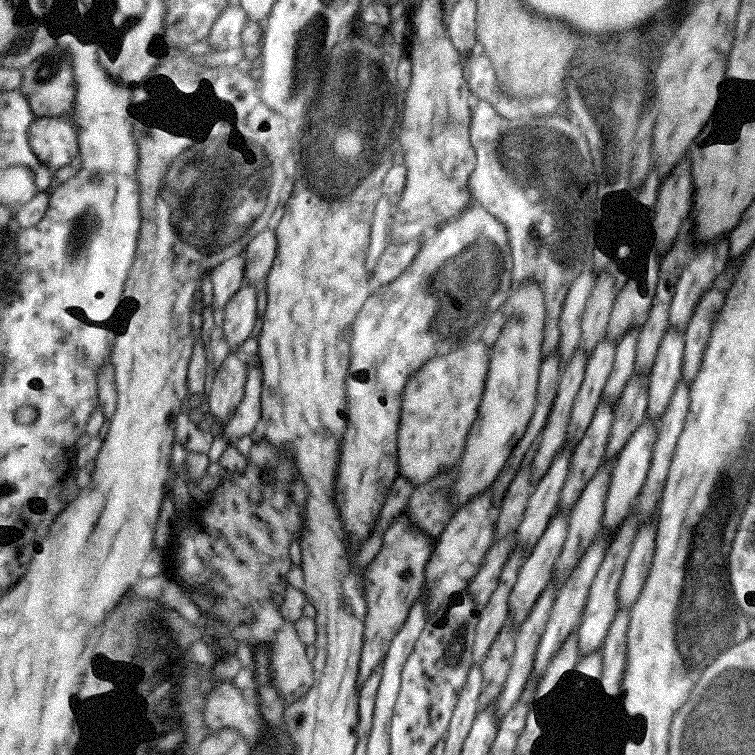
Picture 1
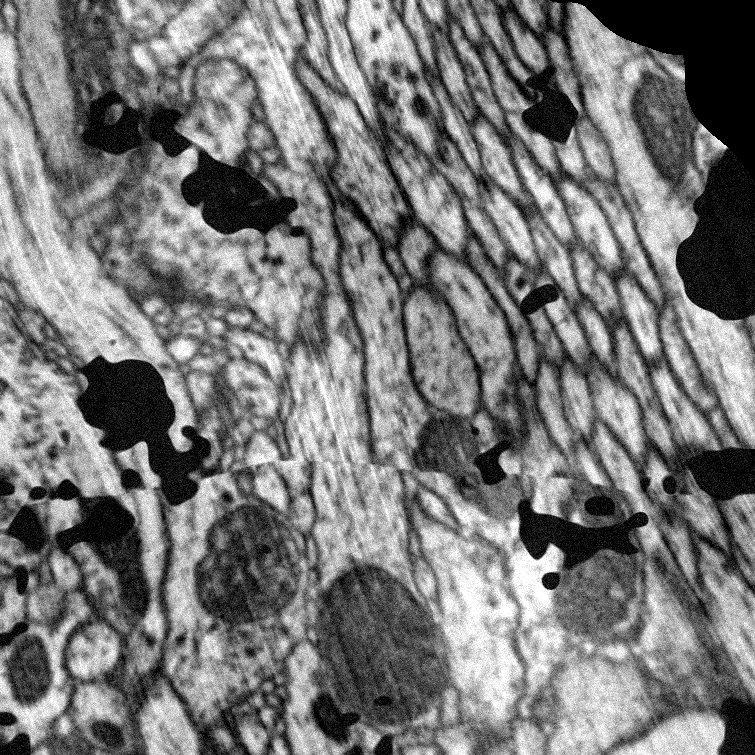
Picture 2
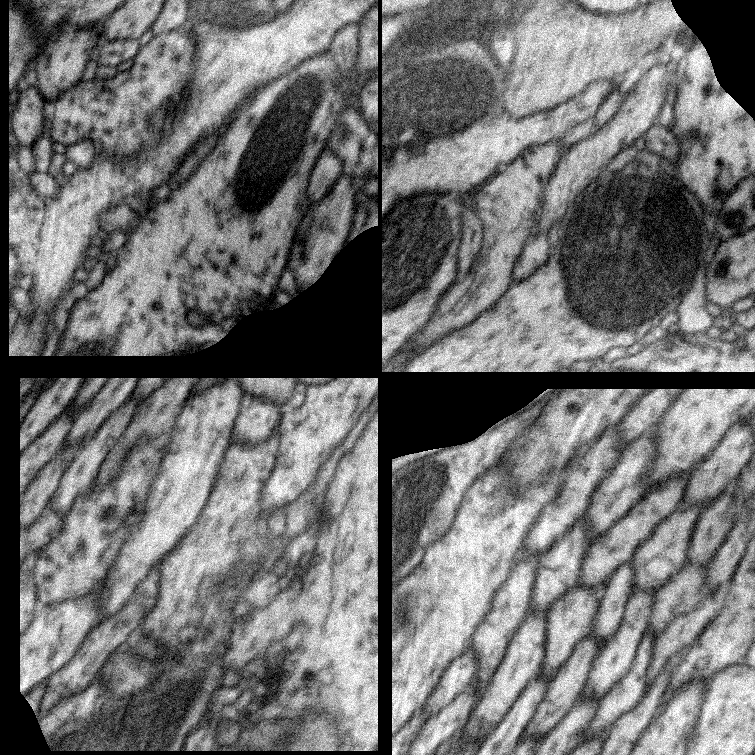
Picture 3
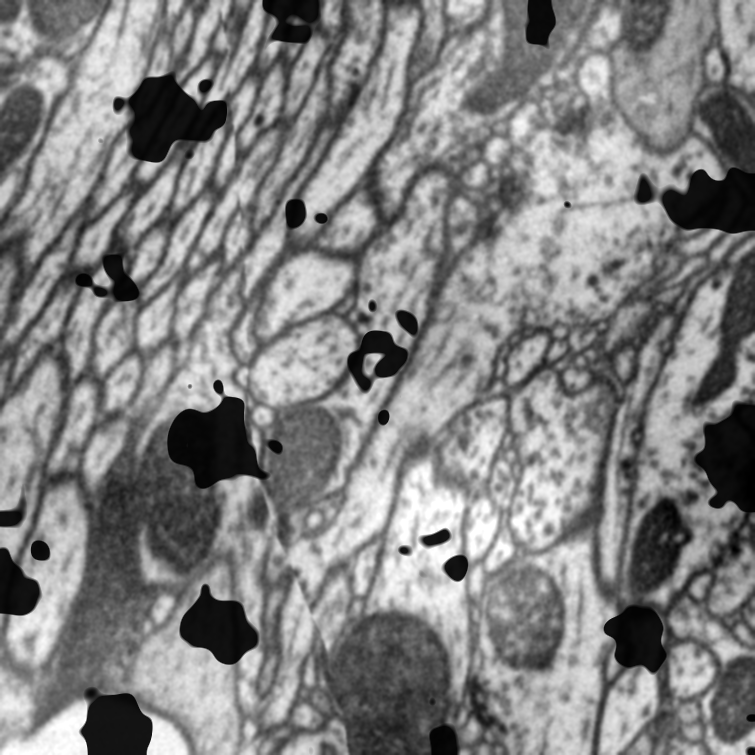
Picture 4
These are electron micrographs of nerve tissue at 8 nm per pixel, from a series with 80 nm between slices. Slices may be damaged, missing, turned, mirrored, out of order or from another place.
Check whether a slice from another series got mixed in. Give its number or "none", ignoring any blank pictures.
none

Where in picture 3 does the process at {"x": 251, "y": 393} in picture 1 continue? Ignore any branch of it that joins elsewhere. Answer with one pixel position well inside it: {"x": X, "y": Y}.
{"x": 27, "y": 121}

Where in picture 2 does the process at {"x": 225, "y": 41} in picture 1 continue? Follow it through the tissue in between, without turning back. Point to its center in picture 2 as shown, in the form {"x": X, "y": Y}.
{"x": 252, "y": 735}

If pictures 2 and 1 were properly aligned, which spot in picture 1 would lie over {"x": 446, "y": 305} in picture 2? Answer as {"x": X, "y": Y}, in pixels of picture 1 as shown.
{"x": 451, "y": 468}

